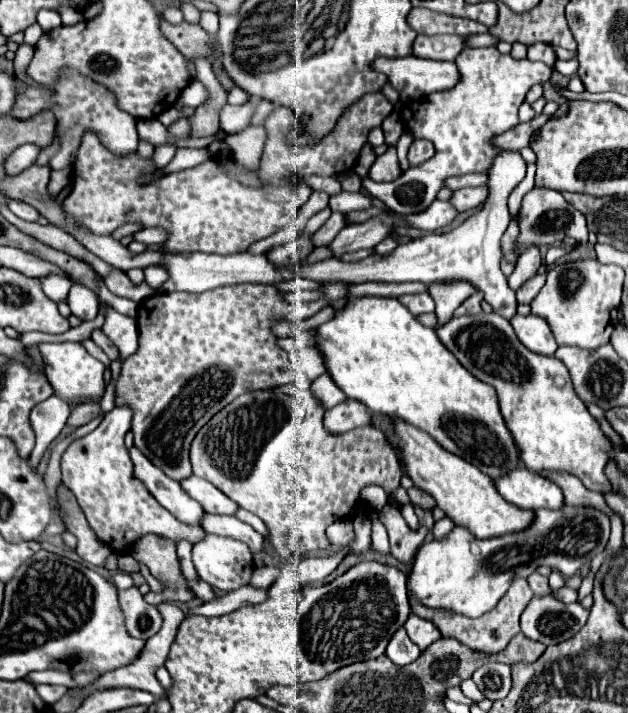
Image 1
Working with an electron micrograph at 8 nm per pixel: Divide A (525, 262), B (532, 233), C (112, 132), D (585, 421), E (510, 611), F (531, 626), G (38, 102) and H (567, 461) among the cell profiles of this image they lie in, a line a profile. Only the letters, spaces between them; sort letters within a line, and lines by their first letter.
A
B
C G
D H
E
F

